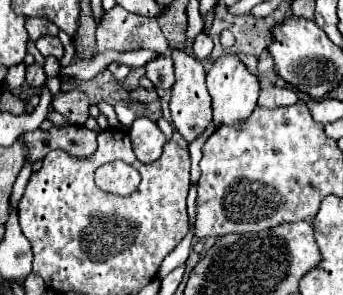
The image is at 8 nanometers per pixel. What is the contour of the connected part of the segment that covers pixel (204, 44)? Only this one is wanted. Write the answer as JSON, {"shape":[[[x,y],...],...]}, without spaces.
{"shape":[[[200,32],[200,34],[196,36],[196,40],[194,40],[194,56],[196,56],[198,60],[206,60],[206,58],[210,56],[212,48],[214,48],[212,38],[210,38],[208,34]]]}

